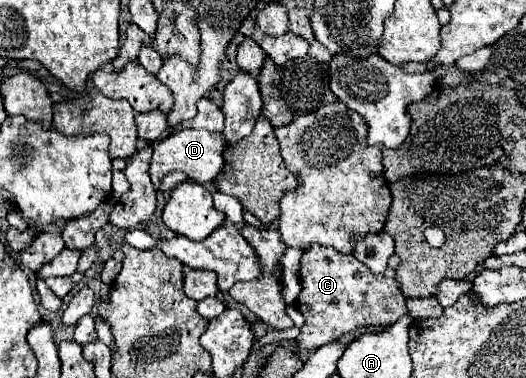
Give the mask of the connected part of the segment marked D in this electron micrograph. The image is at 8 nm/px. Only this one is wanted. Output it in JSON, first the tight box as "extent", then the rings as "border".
{"extent":[148,129,226,189],"border":[[[182,129],[176,135],[168,135],[164,139],[150,143],[150,149],[152,149],[152,161],[150,161],[148,173],[152,177],[154,189],[158,189],[162,179],[172,171],[182,171],[192,181],[208,185],[224,165],[223,153],[226,149],[226,141],[222,133],[210,133],[206,129]]]}

